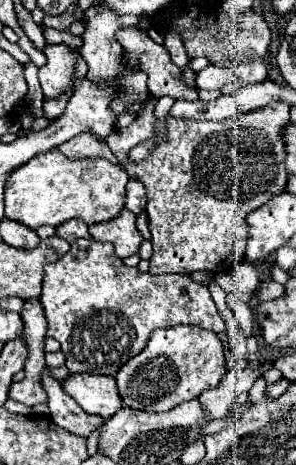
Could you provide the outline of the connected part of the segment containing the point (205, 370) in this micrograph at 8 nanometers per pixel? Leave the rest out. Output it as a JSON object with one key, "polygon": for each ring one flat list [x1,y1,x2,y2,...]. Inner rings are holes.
{"polygon":[[182,324,172,326,166,332,154,332,148,346,118,370,116,384,126,408,168,412,182,402,198,398,208,388,218,388,224,376,226,364,220,338,198,326]]}

